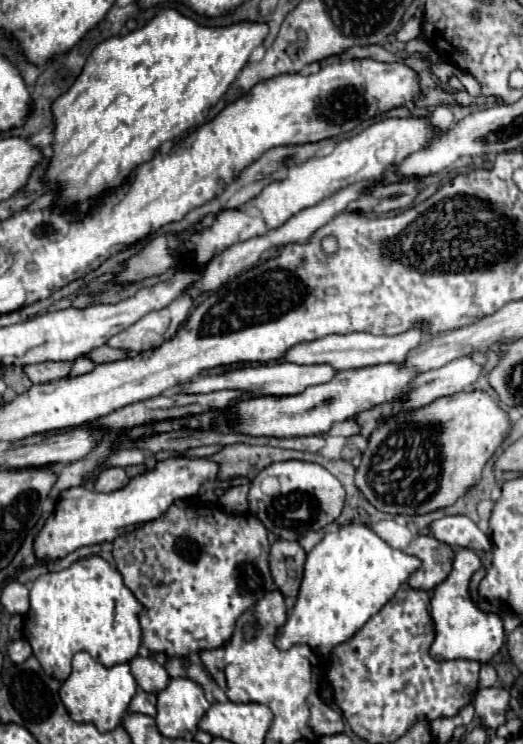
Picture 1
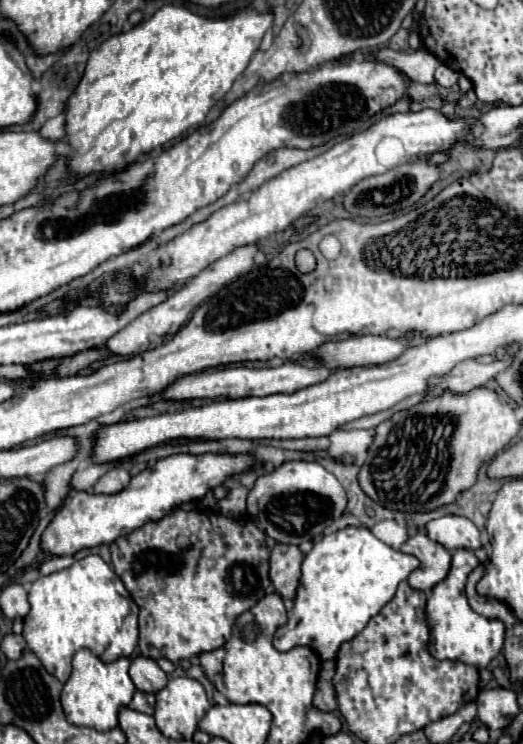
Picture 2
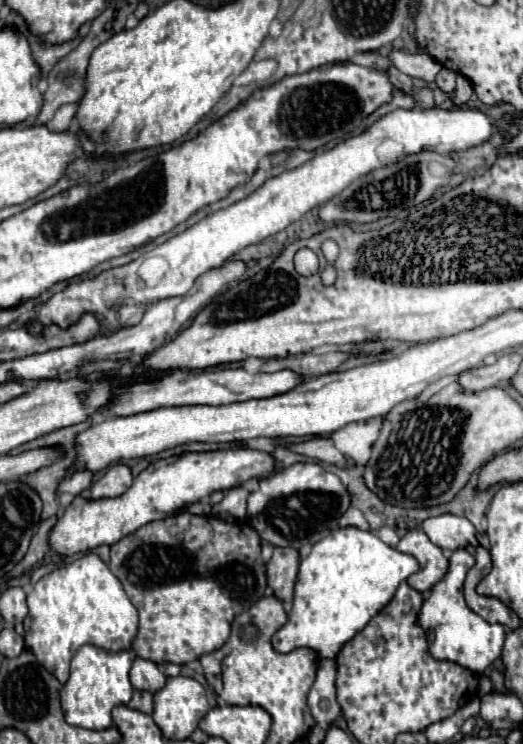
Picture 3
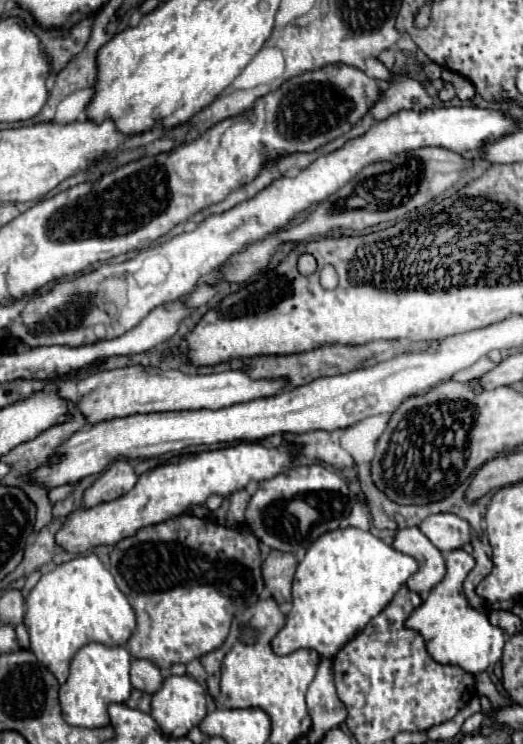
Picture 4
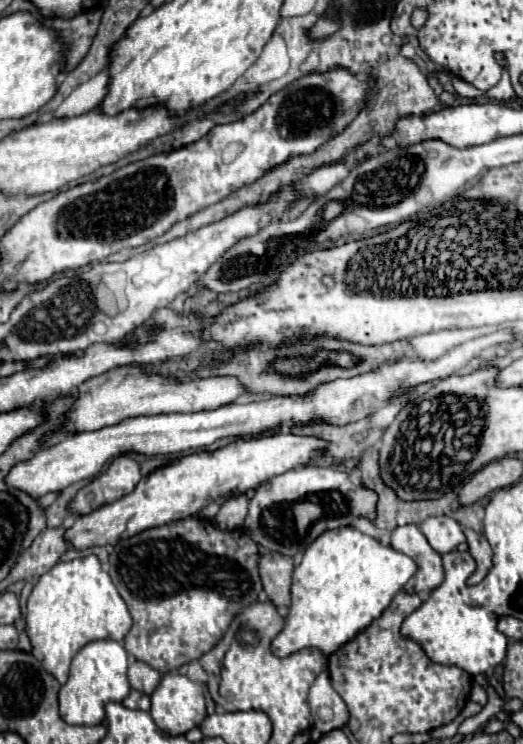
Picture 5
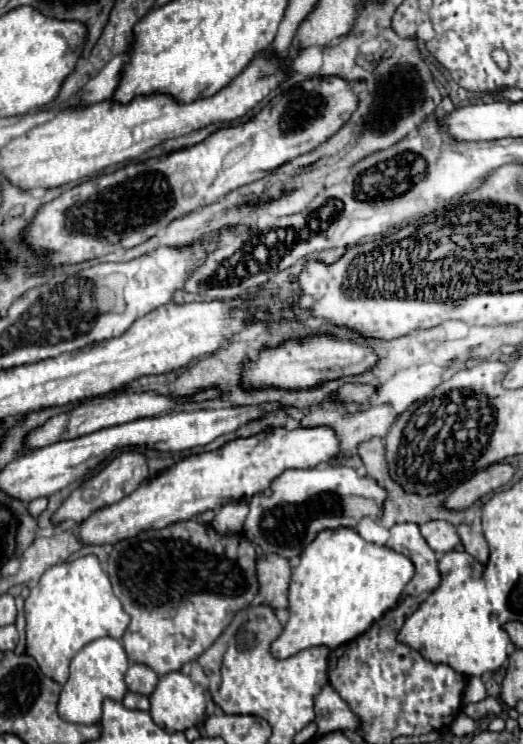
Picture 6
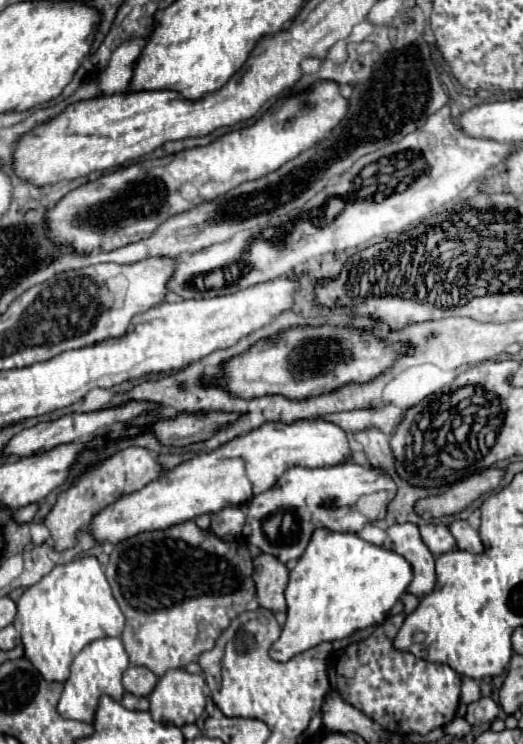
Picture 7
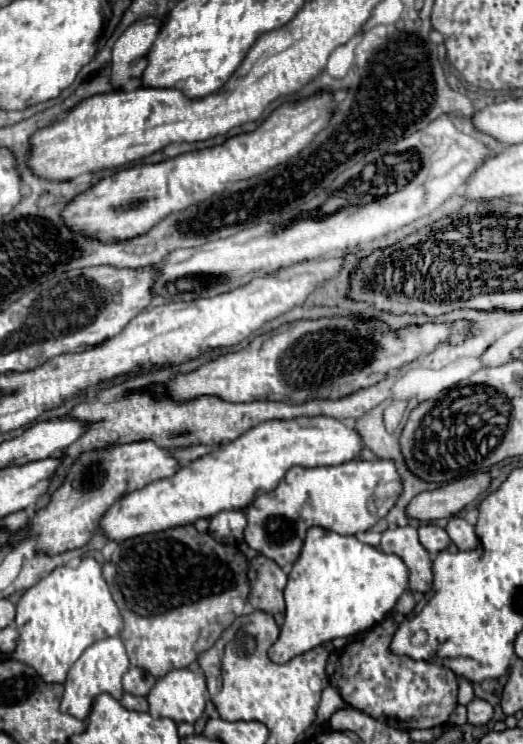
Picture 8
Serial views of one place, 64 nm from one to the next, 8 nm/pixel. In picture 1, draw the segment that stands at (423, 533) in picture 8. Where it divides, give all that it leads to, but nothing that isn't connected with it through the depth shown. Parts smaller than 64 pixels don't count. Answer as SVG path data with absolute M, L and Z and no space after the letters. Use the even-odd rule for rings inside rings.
M444 516L440 520L434 520L430 524L430 532L436 540L456 548L470 548L474 552L488 552L492 548L492 542L486 534L478 530L478 526L468 516Z

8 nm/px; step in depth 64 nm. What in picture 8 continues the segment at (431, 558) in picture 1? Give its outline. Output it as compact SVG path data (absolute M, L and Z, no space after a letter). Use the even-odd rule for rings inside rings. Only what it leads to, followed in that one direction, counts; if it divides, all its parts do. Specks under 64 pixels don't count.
M394 526L382 534L382 552L392 552L404 560L410 572L410 590L426 592L432 586L432 560L426 548L418 540L418 532L412 526Z

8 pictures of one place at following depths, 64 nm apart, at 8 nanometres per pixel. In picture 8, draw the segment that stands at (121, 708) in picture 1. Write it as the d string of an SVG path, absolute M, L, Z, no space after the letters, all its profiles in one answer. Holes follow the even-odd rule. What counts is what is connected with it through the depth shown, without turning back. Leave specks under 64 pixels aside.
M116 636L116 638L104 638L94 642L92 646L88 646L84 650L84 654L76 660L76 664L70 668L68 678L64 682L64 696L62 696L62 704L60 710L66 714L72 714L78 720L84 720L90 712L90 706L94 702L94 698L102 692L108 692L110 696L114 696L116 700L122 698L122 676L128 670L128 656L126 656L126 648L124 642Z

